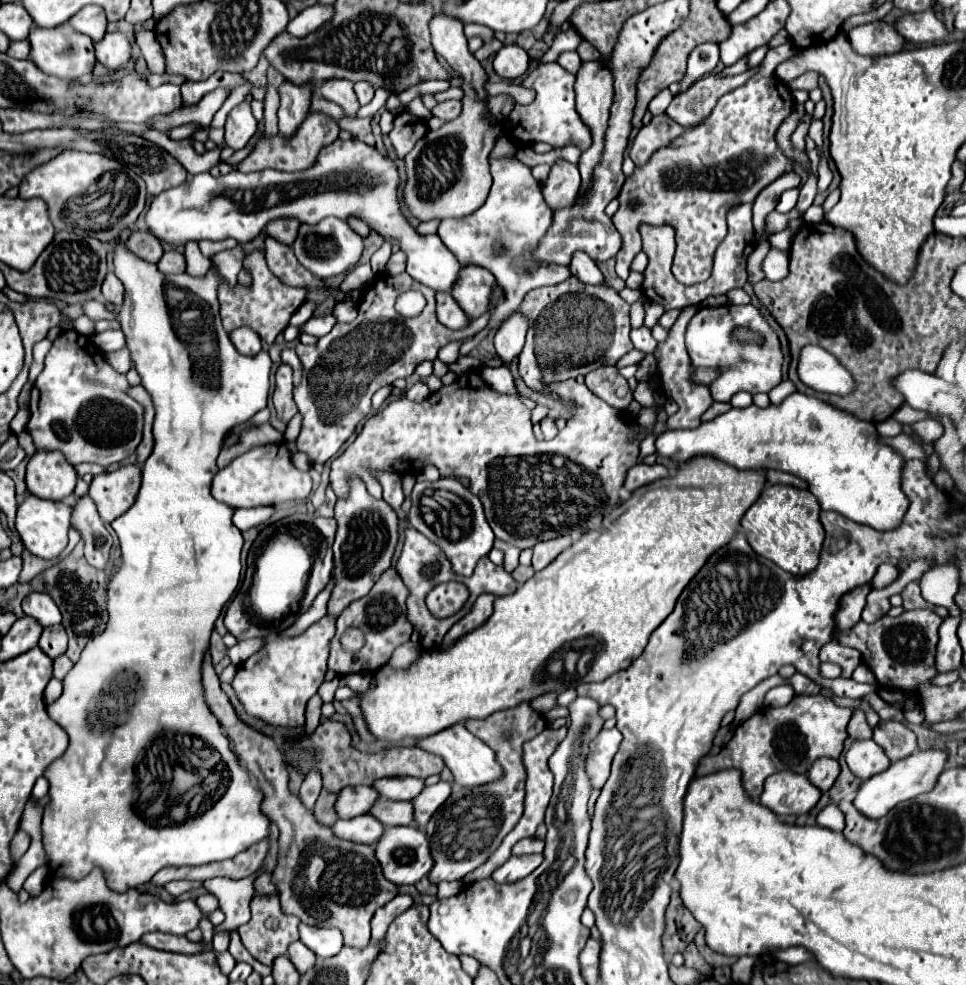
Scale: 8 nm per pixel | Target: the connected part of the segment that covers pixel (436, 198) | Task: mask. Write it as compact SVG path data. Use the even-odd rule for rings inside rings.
M434 14L430 20L432 46L436 54L440 54L454 72L462 76L462 112L452 122L446 122L438 130L430 130L416 142L410 154L406 154L406 176L408 184L406 204L418 220L444 220L444 218L460 218L478 210L492 186L492 176L488 170L488 156L502 132L500 124L490 122L490 112L486 106L488 92L484 88L488 76L482 64L468 52L464 26L460 20L450 18L446 14Z

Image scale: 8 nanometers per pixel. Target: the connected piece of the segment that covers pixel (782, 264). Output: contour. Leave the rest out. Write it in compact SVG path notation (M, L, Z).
M770 248L768 256L762 262L762 270L768 280L782 280L788 274L788 252Z

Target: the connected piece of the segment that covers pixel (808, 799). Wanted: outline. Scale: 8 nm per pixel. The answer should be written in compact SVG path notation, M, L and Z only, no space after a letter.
M776 772L764 782L760 804L774 814L806 814L820 800L820 790L796 772Z

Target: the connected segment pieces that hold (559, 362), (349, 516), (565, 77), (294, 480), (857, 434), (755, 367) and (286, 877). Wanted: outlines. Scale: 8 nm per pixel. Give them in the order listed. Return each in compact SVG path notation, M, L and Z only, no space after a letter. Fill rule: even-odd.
M572 276L556 286L534 288L524 296L520 312L528 318L528 334L518 354L518 372L534 392L558 382L552 380L552 374L558 370L574 370L576 376L584 376L598 366L614 366L634 348L628 336L630 304L606 284L588 286Z
M350 476L350 492L336 502L336 540L334 540L334 578L336 588L328 602L328 614L338 616L350 602L366 596L384 570L390 568L396 544L398 544L398 516L384 502L366 492L364 482L358 476Z
M540 64L534 68L528 78L522 82L526 88L536 90L536 100L530 106L520 106L512 110L506 126L508 132L514 140L522 144L532 144L532 142L548 142L554 148L574 144L580 150L586 150L592 144L592 132L590 128L580 120L574 104L574 76L560 68L560 64Z
M284 442L252 448L250 452L238 456L230 466L222 468L212 482L212 496L234 510L256 506L278 506L284 502L304 500L310 494L310 490L312 490L310 474L294 468L288 446Z
M792 392L780 406L756 408L752 404L742 410L732 408L694 430L664 430L656 436L656 450L660 456L680 464L694 456L710 454L740 470L774 468L790 472L808 482L822 510L840 512L876 530L894 530L908 508L908 498L900 488L904 460L892 448L878 444L876 436L874 424L836 410L818 398Z
M752 304L746 306L704 306L692 316L686 328L686 350L692 358L692 364L700 366L720 366L724 372L712 382L710 392L716 402L730 402L730 398L736 392L770 392L774 386L780 384L782 380L782 352L780 352L780 342L774 330L768 326L768 322L762 318L758 308ZM744 326L750 328L752 332L762 336L762 344L748 344L740 342L732 336L732 330Z
M210 654L204 660L204 690L206 690L206 702L208 708L212 710L212 714L218 718L218 722L222 724L224 732L228 734L228 738L232 740L234 752L238 754L240 762L244 764L244 768L250 772L250 776L254 778L256 786L260 786L260 790L264 792L264 812L266 816L278 824L280 828L280 854L278 854L278 864L272 872L272 884L278 888L280 894L280 904L282 910L290 916L300 918L300 922L310 924L310 926L322 926L322 928L338 928L344 936L344 944L346 946L354 946L354 948L364 948L370 942L370 920L374 916L374 912L378 910L378 906L384 906L386 902L390 902L396 894L398 894L398 886L388 882L382 876L382 868L374 856L374 846L364 846L364 844L354 844L354 842L346 842L340 840L332 834L330 828L324 828L318 824L318 820L314 818L312 810L306 810L306 806L290 794L288 790L288 768L284 764L284 758L280 754L280 750L276 748L274 740L254 728L250 728L248 724L244 724L234 706L230 704L228 696L222 692L220 682L218 682L218 674L212 668L210 662Z

